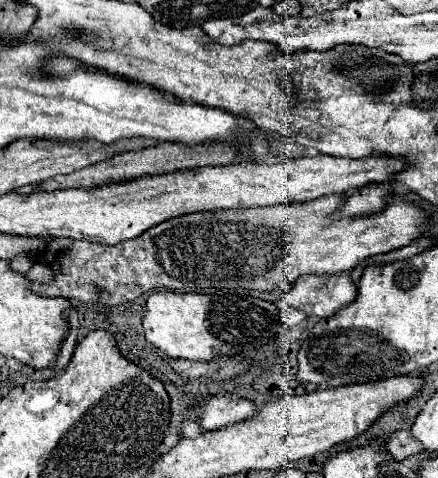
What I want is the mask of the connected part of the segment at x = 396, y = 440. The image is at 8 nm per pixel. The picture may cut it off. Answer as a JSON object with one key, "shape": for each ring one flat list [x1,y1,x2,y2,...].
{"shape":[[398,430,388,438,388,454,402,462,404,458,422,452,422,448,418,448,418,444,414,444,414,440,410,440,410,432,408,430]]}

